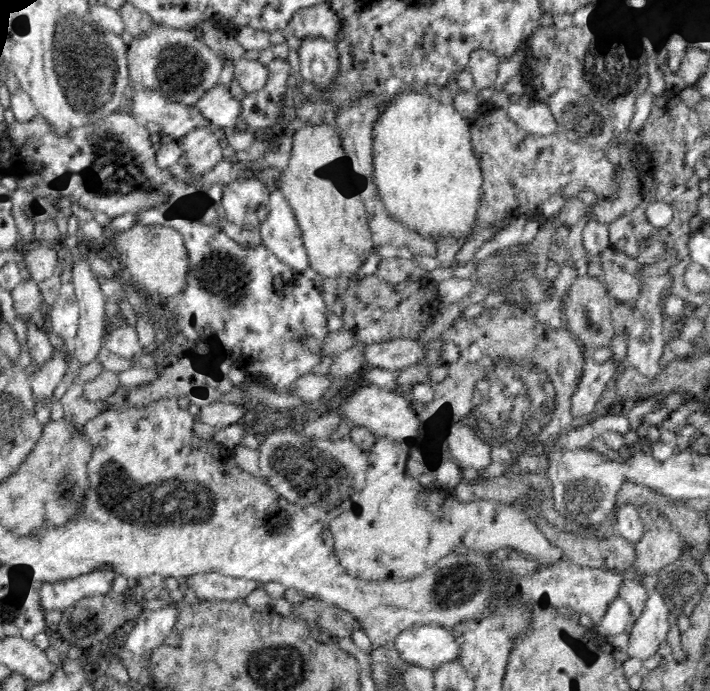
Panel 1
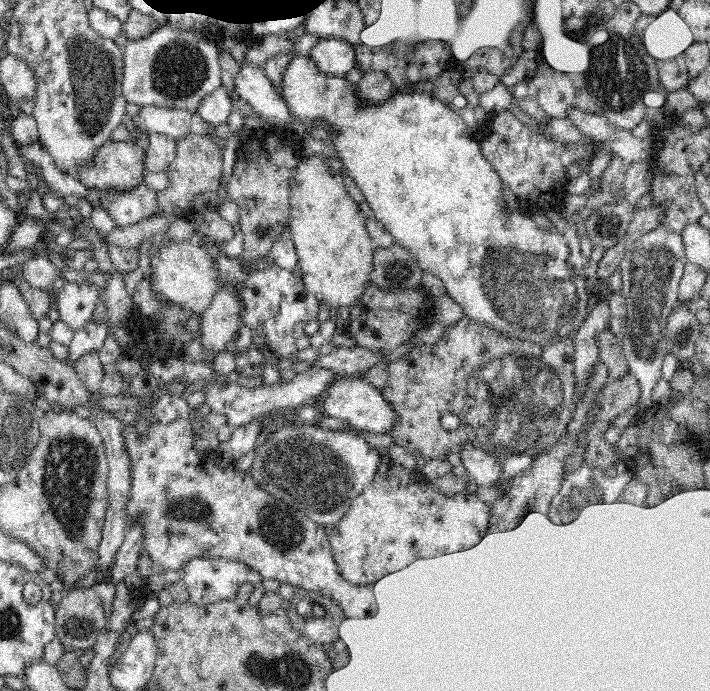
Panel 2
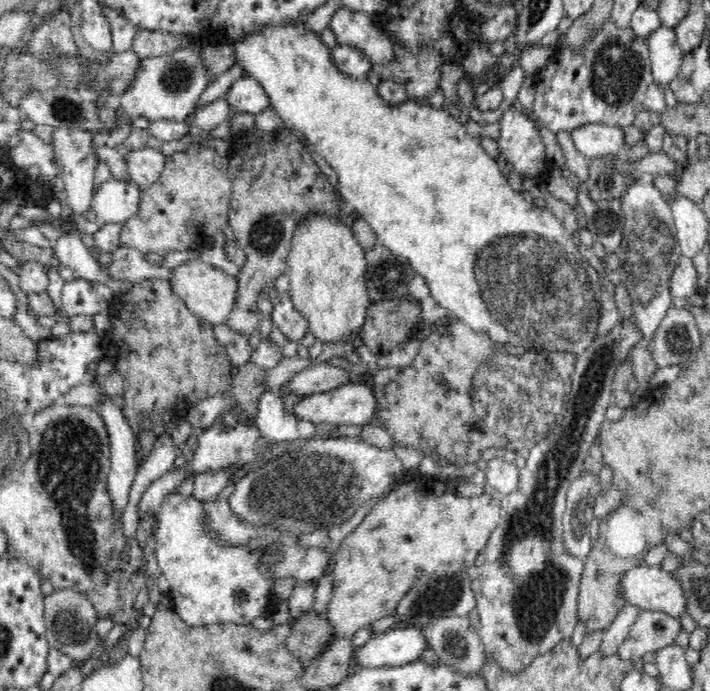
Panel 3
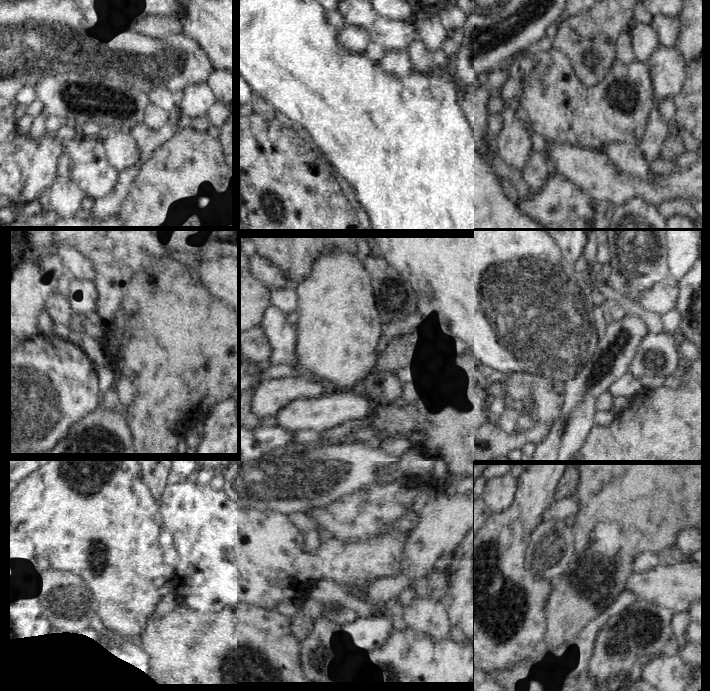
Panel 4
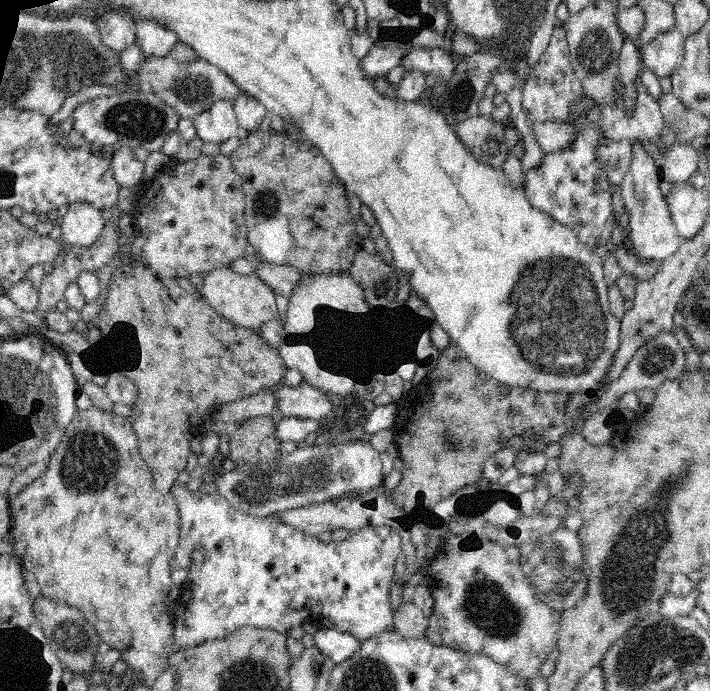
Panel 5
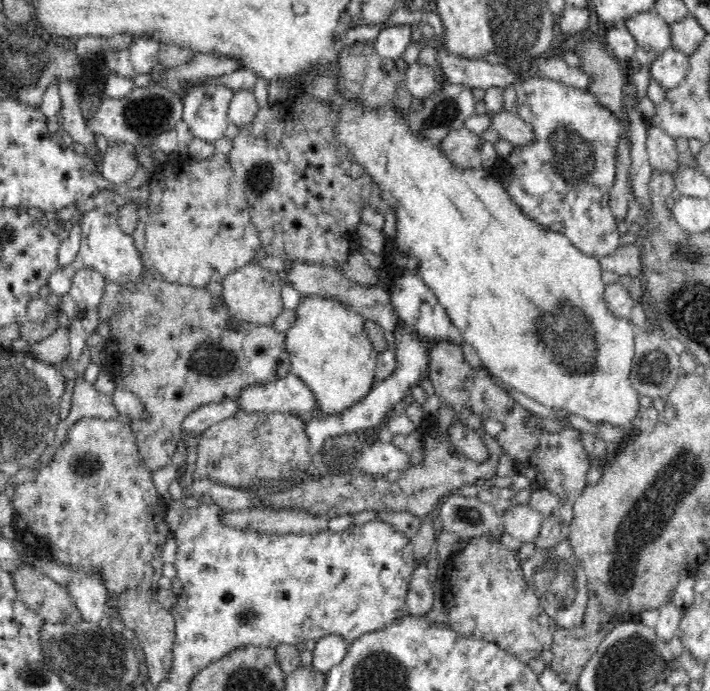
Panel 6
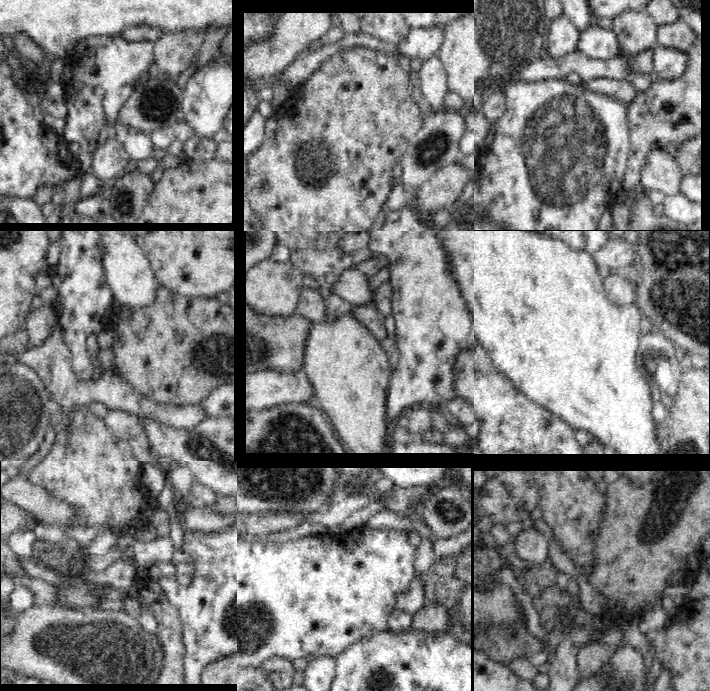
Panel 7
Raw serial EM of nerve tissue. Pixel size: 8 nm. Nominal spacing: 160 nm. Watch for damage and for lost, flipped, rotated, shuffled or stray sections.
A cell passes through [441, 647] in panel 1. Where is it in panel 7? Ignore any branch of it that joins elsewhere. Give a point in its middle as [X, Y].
[319, 673]

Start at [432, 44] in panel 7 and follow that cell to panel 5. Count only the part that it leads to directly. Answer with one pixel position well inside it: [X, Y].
[381, 60]

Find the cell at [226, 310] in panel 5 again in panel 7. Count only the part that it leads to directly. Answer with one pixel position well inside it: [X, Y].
[272, 288]

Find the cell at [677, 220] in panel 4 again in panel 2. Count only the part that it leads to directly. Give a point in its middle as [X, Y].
[699, 245]

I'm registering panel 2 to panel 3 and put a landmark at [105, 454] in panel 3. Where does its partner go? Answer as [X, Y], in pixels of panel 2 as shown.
[106, 459]

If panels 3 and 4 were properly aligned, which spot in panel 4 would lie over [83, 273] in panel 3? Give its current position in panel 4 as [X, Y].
[84, 264]

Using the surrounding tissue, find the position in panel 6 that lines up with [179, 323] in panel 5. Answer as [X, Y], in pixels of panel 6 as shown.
[180, 321]

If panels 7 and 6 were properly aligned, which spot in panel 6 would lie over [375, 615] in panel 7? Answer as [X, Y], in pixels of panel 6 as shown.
[378, 608]

